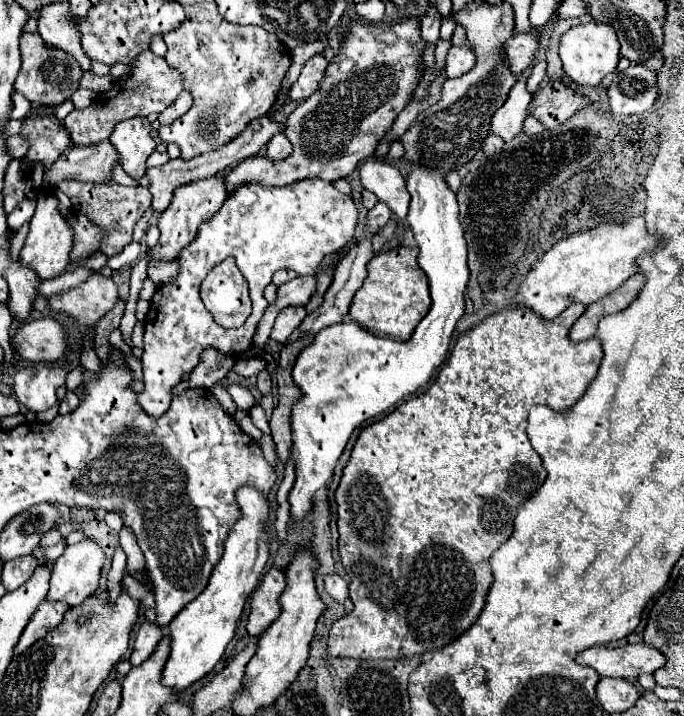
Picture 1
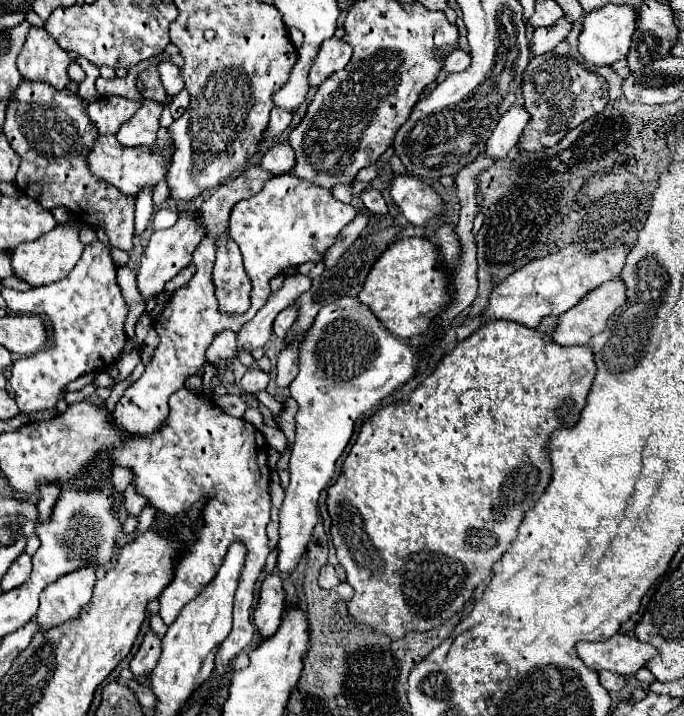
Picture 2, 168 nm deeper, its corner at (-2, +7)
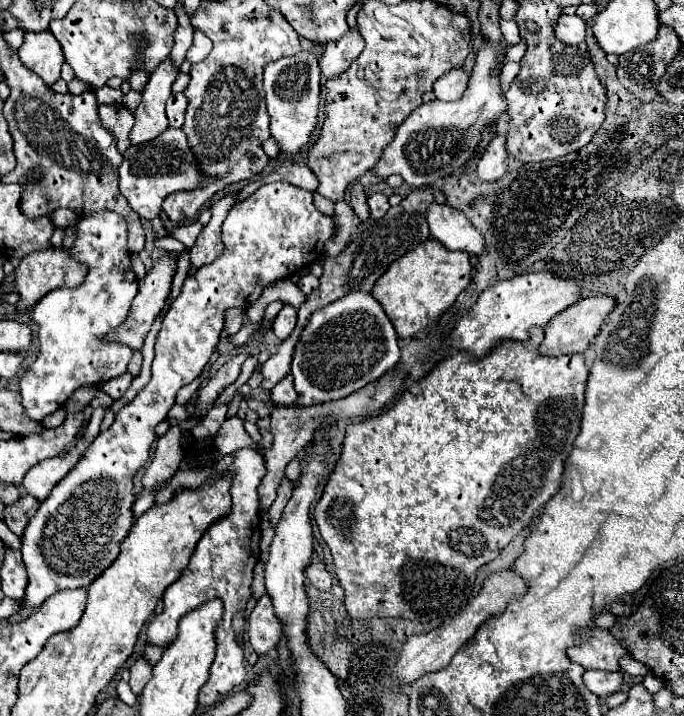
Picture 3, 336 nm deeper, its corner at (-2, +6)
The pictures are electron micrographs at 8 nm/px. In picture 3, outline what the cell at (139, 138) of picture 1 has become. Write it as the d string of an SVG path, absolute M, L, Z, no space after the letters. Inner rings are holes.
M169 57L161 61L161 65L149 75L149 81L141 95L143 99L137 111L133 113L135 125L129 133L131 145L141 145L145 141L151 141L169 127L167 117L165 117L165 103L171 95L171 83L175 81L175 77L177 77L177 69L173 67Z

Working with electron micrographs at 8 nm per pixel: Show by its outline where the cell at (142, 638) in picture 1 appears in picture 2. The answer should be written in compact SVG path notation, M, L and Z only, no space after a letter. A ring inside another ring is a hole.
M147 632L139 652L133 656L133 660L129 664L129 670L133 672L133 678L139 680L139 678L149 676L153 672L153 668L157 666L159 654L161 654L161 640L153 632Z

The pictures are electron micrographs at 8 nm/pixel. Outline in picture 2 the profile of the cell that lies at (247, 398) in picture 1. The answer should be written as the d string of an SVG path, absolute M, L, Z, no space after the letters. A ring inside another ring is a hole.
M251 368L245 372L245 376L241 378L241 386L247 394L255 394L259 390L265 390L269 384L269 374L265 374L259 368Z

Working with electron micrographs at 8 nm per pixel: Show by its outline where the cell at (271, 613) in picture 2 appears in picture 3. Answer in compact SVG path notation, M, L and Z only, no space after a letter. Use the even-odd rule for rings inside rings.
M265 593L253 607L251 615L249 615L249 627L247 627L247 635L249 635L249 643L257 653L267 653L269 649L273 649L281 637L281 621L275 615L271 597Z

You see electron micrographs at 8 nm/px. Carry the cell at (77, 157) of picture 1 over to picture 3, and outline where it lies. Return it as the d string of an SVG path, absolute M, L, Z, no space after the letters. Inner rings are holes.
M165 129L159 137L155 137L149 143L143 145L131 145L129 149L125 149L123 153L123 163L119 165L119 193L127 199L129 207L143 219L155 219L159 213L159 207L163 203L163 199L173 193L173 191L187 191L187 189L195 189L199 185L199 169L197 163L193 161L193 153L187 145L187 137L181 129Z

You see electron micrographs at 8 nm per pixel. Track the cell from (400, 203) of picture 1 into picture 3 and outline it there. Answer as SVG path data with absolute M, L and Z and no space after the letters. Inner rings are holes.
M431 203L425 211L431 235L451 251L467 251L471 255L483 253L483 237L471 221L449 205Z

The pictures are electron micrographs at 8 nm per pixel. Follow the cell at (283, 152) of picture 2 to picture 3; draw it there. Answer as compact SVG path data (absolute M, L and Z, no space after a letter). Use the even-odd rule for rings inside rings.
M297 161L281 163L275 171L267 173L261 181L263 183L269 183L269 181L289 181L291 185L297 185L301 189L309 189L309 191L317 189L317 179L313 177L313 171L305 163L297 163Z

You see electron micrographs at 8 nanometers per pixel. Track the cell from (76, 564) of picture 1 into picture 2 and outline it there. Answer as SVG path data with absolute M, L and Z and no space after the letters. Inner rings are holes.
M87 566L71 574L61 576L55 584L41 592L41 604L37 612L39 630L49 630L81 614L81 608L91 600L95 586L95 568Z

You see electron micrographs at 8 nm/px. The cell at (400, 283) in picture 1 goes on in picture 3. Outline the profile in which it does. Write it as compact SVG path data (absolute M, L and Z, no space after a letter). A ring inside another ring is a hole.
M429 239L393 261L387 273L377 279L371 295L379 301L385 315L391 319L397 335L407 339L427 329L455 303L457 295L471 283L471 269L469 253L449 251L439 241Z

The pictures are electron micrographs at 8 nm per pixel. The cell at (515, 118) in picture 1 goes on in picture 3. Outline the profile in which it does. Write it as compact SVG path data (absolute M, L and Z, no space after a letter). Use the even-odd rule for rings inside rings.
M501 133L493 135L491 143L487 145L485 153L477 163L477 175L481 181L495 181L505 173L507 157L509 157L505 151L505 141L507 141L507 135L501 135Z

